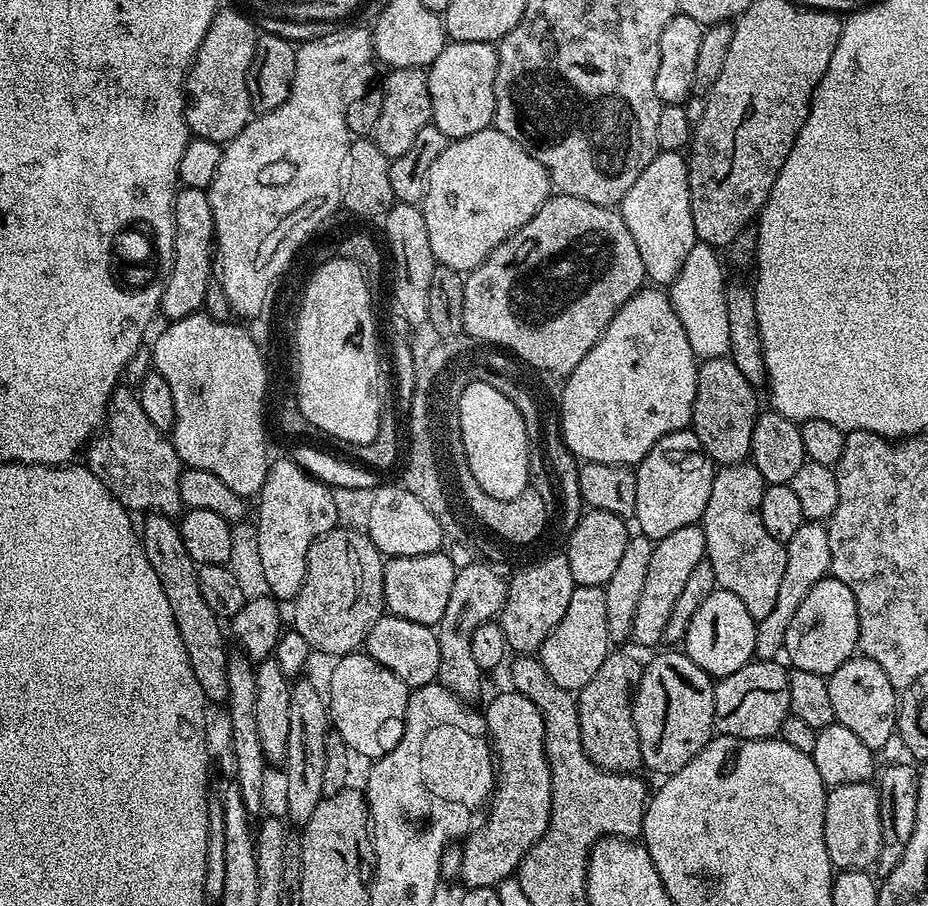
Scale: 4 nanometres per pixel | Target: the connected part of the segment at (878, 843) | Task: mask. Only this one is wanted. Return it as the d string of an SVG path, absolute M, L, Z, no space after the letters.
M872 782L838 784L829 787L827 793L824 837L833 869L871 869L878 858L878 850L882 850L882 814L877 785Z

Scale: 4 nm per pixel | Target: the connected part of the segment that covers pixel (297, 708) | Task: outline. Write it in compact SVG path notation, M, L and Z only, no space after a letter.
M300 678L291 685L290 738L288 739L288 816L297 826L310 822L310 814L318 810L318 802L324 796L322 778L326 770L326 738L330 731L330 717L325 697L311 684Z

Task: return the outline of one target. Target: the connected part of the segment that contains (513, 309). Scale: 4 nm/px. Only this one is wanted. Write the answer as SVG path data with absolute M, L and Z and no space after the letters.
M559 194L549 195L545 204L516 231L516 238L510 238L510 242L502 242L494 251L485 258L476 268L464 276L464 293L462 294L462 322L464 323L464 332L471 338L477 336L488 337L489 340L503 340L509 343L512 348L521 352L527 360L533 364L543 365L544 368L560 369L560 373L567 377L568 373L590 354L590 350L602 338L606 326L618 314L618 310L635 292L645 287L646 277L644 267L642 266L642 254L638 254L638 246L634 243L634 237L630 235L630 230L626 230L626 222L620 217L619 211L615 207L586 202L582 198L573 196L561 196Z

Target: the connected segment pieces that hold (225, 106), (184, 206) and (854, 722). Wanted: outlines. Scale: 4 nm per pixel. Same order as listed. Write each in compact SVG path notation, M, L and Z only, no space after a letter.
M227 6L216 9L210 30L206 30L206 38L202 38L202 46L198 46L196 59L192 61L184 82L184 117L193 137L223 146L253 119L248 71L254 58L257 35L257 25L255 28L238 9Z
M181 187L176 193L176 201L172 204L172 218L176 222L176 253L172 255L172 269L168 275L168 281L164 287L164 293L160 299L160 312L168 315L169 321L181 320L190 314L201 311L205 307L204 299L208 296L208 283L211 285L214 280L214 214L210 214L210 202L208 201L208 193L203 188L185 188Z
M857 654L842 662L842 666L838 666L838 670L827 677L827 681L830 702L836 715L835 723L858 734L858 738L862 738L862 742L866 742L866 746L873 750L880 750L894 740L898 690L890 686L890 678L886 678L886 670L882 670L878 662L874 662L869 656Z

